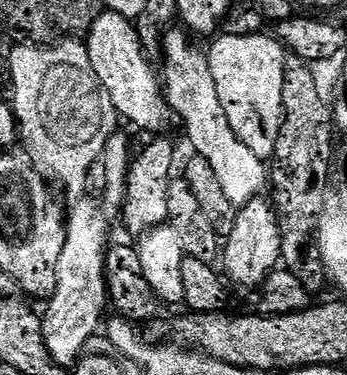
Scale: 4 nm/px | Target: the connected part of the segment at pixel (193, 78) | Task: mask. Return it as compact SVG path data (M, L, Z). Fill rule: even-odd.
M172 27L164 34L162 60L165 69L164 73L162 69L162 87L173 114L178 121L180 117L188 132L191 152L210 163L230 203L237 207L246 205L269 188L270 169L265 158L254 155L254 151L250 151L250 147L246 147L246 143L234 135L234 127L230 127L230 119L226 119L226 111L222 111L222 103L218 100L218 87L214 87L214 75L210 75L208 54L195 43L180 27Z

